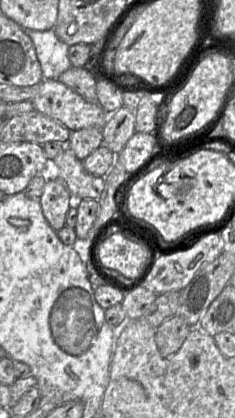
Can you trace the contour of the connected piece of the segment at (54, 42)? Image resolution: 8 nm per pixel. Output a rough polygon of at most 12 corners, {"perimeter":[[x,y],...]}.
{"perimeter":[[52,30],[27,31],[44,80],[72,67],[69,47]]}

